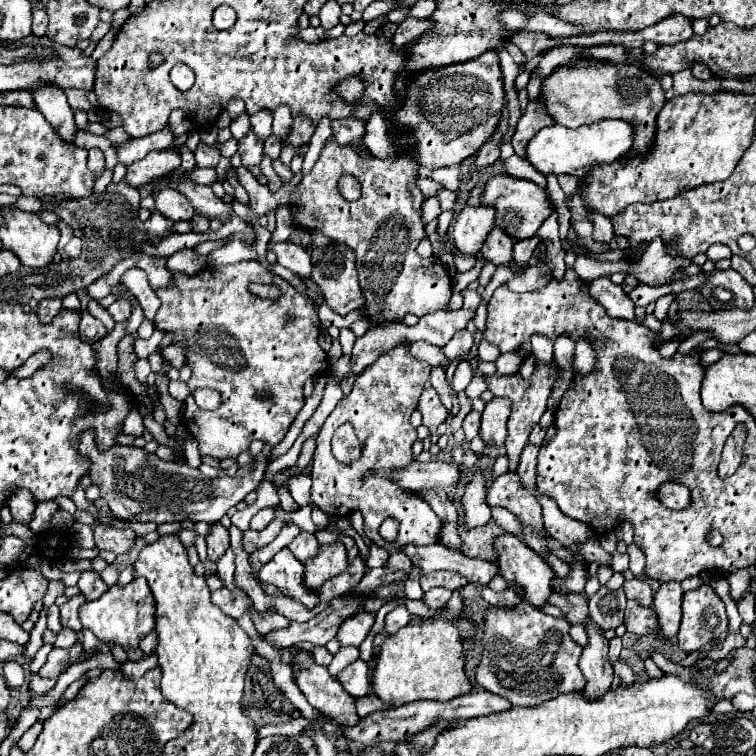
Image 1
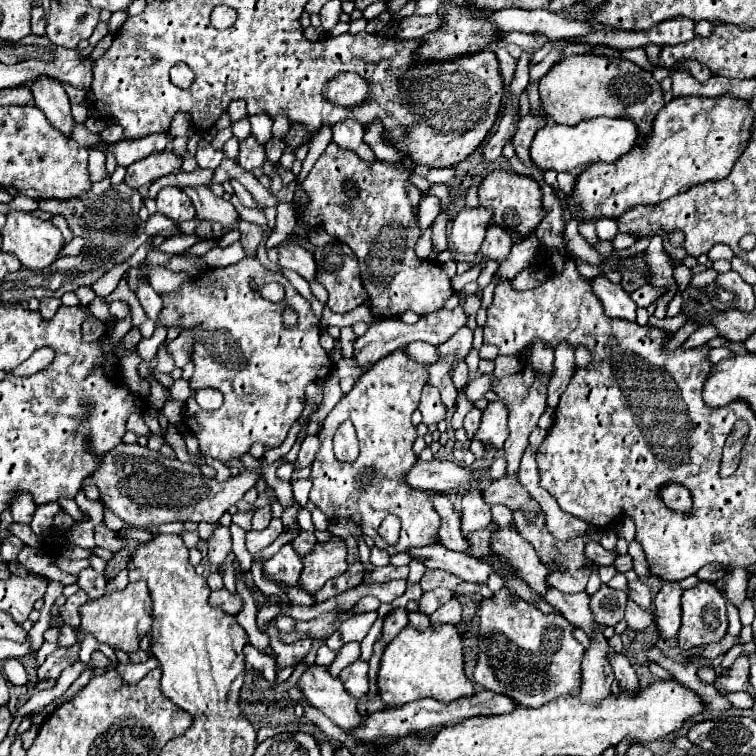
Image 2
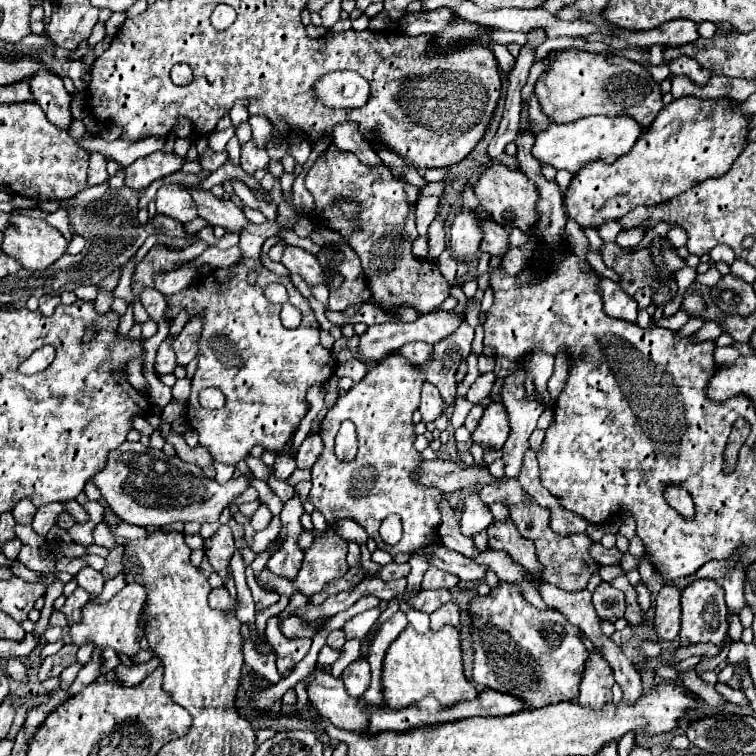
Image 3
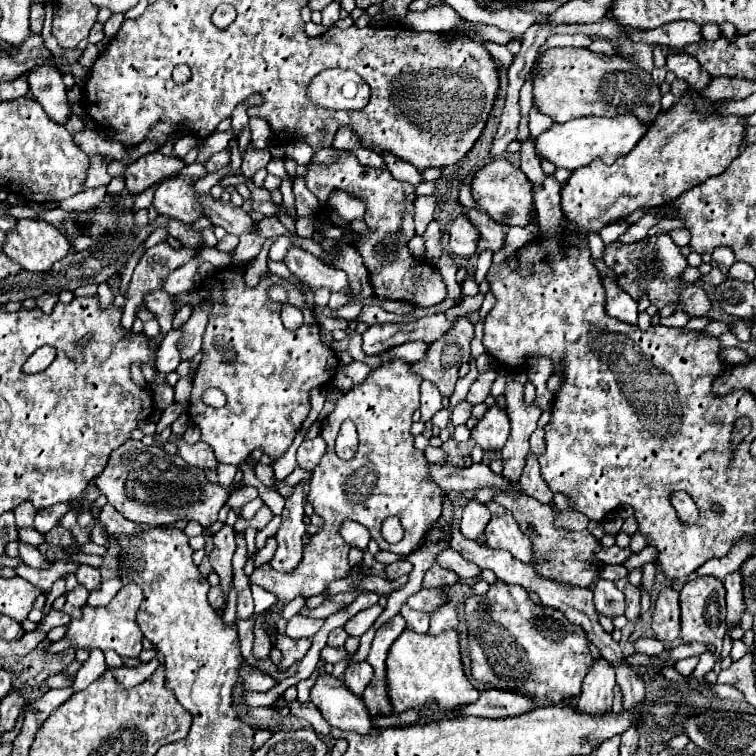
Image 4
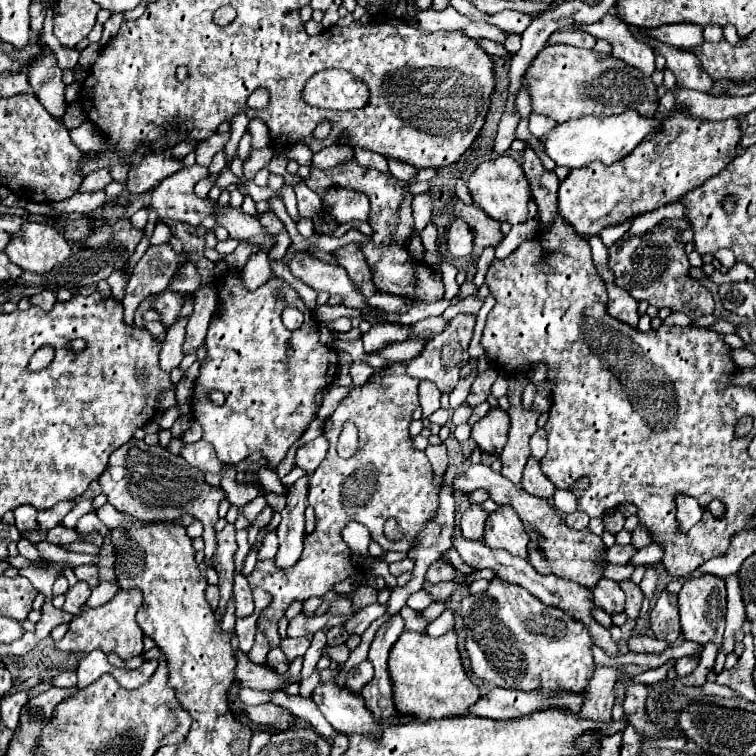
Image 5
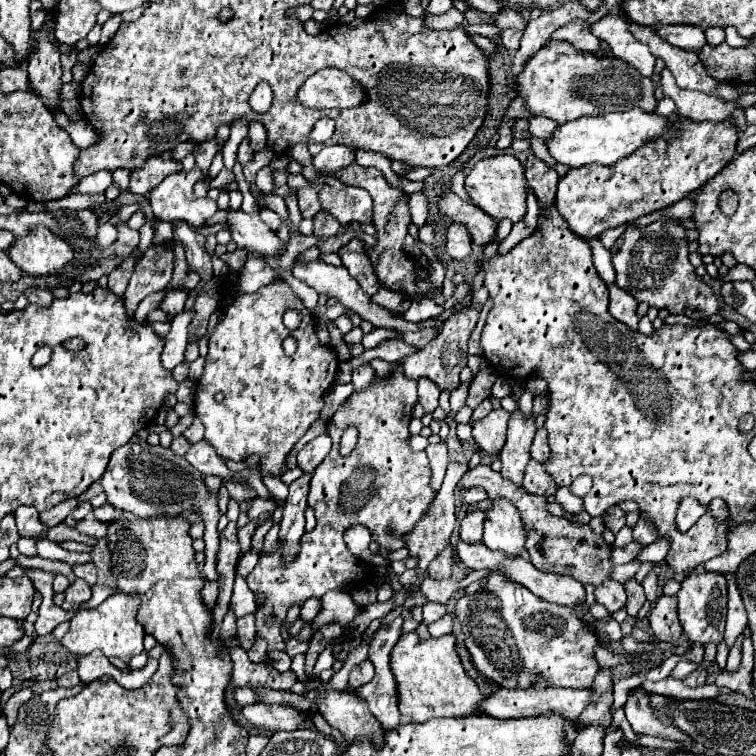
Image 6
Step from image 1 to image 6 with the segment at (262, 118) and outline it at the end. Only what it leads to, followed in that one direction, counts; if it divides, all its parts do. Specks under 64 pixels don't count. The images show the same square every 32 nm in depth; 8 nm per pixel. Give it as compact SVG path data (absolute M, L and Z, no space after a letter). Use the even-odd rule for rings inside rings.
M250 122L248 126L248 136L250 136L250 146L252 150L262 150L268 142L268 136L266 136L266 128L262 122Z

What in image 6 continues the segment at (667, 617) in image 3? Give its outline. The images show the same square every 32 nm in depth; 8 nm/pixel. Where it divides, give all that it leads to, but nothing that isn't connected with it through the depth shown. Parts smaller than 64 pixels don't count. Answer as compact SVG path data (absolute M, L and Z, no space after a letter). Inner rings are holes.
M660 596L650 610L650 628L654 634L660 634L660 638L666 634L666 642L674 644L682 634L682 624L678 620L678 608L674 596Z

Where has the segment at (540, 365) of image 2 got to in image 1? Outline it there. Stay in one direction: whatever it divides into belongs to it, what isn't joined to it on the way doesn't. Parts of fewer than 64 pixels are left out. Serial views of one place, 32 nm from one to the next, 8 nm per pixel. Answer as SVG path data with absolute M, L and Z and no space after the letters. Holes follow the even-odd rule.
M532 334L530 344L532 344L532 354L538 364L552 360L552 340L548 340L546 336L540 336L540 334Z

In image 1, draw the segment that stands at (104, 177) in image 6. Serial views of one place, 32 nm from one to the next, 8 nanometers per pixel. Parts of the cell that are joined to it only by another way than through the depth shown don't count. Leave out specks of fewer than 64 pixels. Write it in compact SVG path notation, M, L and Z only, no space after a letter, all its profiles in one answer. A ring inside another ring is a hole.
M90 148L88 150L88 168L100 176L104 172L104 154L98 148Z

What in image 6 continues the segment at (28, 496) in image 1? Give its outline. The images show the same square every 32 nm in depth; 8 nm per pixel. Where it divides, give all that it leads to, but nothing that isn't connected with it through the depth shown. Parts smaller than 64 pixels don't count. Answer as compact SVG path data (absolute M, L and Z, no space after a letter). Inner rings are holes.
M20 506L20 508L16 508L14 516L16 516L18 532L24 538L40 538L44 532L48 532L48 528L40 522L36 508L32 508L32 506Z

